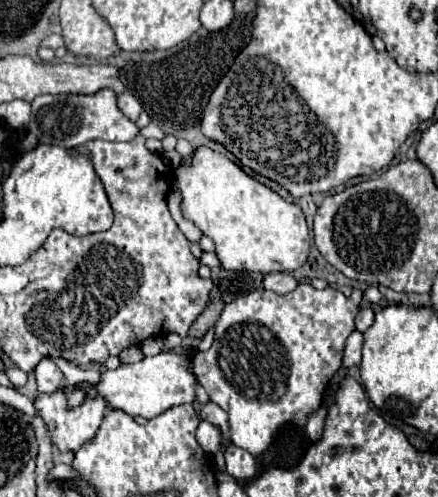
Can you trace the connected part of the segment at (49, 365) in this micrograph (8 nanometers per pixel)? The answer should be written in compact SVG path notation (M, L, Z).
M44 357L36 365L34 371L36 371L36 381L38 381L38 391L40 393L48 395L48 393L54 393L60 387L64 387L64 375L62 375L62 371L58 369L58 365L52 359Z

